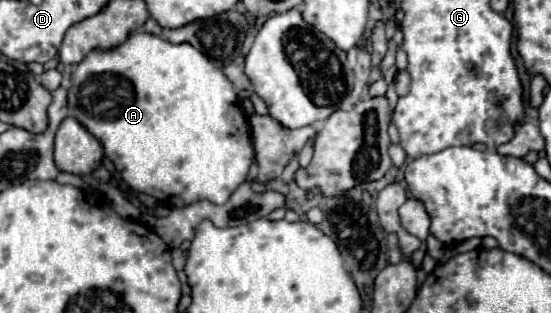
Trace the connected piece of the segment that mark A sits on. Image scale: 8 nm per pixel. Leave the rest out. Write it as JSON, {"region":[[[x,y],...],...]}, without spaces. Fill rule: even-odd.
{"region":[[[132,33],[122,45],[110,51],[92,51],[80,65],[76,65],[76,71],[72,73],[72,85],[68,89],[68,105],[70,105],[70,115],[76,117],[94,137],[100,139],[106,157],[114,163],[116,171],[122,175],[122,179],[138,193],[146,193],[156,197],[158,201],[166,201],[176,207],[190,205],[194,201],[208,199],[216,205],[226,203],[226,199],[232,195],[232,191],[246,181],[248,169],[254,161],[254,149],[250,141],[250,127],[248,121],[238,105],[238,95],[234,91],[234,85],[228,81],[228,77],[222,73],[222,69],[214,67],[198,49],[194,49],[188,43],[174,45],[170,41],[164,41],[162,37],[150,35],[150,33]]]}

